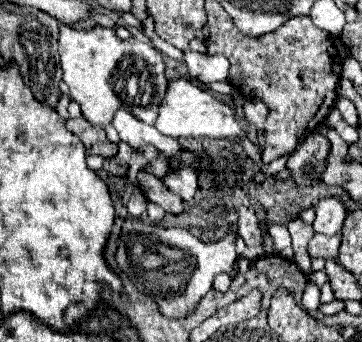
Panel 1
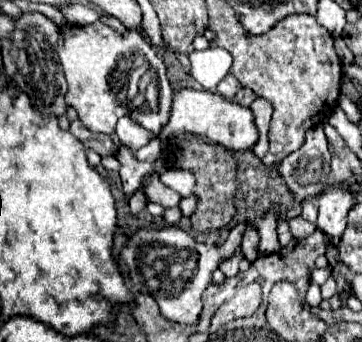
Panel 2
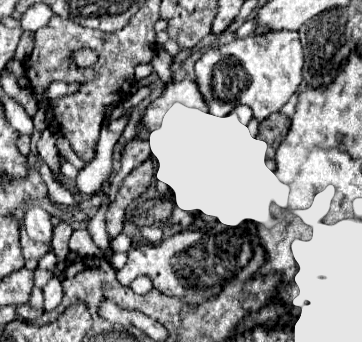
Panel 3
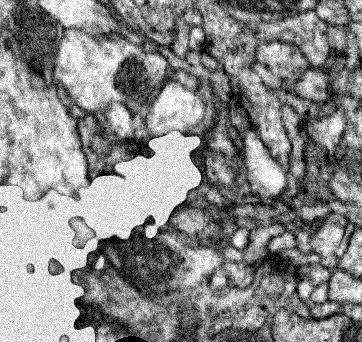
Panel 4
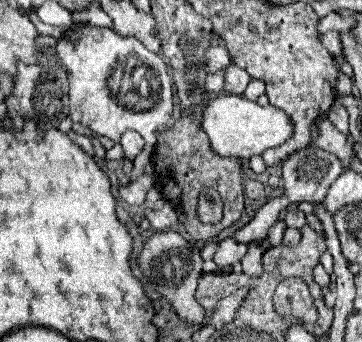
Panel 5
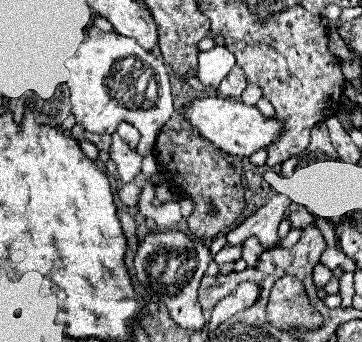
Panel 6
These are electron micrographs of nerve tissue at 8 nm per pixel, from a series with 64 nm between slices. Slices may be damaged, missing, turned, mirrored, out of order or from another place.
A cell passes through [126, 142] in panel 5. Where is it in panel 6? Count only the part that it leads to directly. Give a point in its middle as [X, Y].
[131, 137]

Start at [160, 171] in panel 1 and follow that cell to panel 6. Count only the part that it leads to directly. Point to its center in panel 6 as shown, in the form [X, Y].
[129, 162]

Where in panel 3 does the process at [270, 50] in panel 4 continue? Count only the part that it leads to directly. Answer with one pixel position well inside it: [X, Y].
[85, 57]

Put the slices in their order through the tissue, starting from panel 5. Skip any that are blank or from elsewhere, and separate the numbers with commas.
5, 6, 2, 1, 3, 4

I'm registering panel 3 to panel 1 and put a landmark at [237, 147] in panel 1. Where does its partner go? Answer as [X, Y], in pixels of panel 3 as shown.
[124, 147]

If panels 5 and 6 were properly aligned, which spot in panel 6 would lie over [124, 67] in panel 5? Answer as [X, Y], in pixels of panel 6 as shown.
[122, 69]

